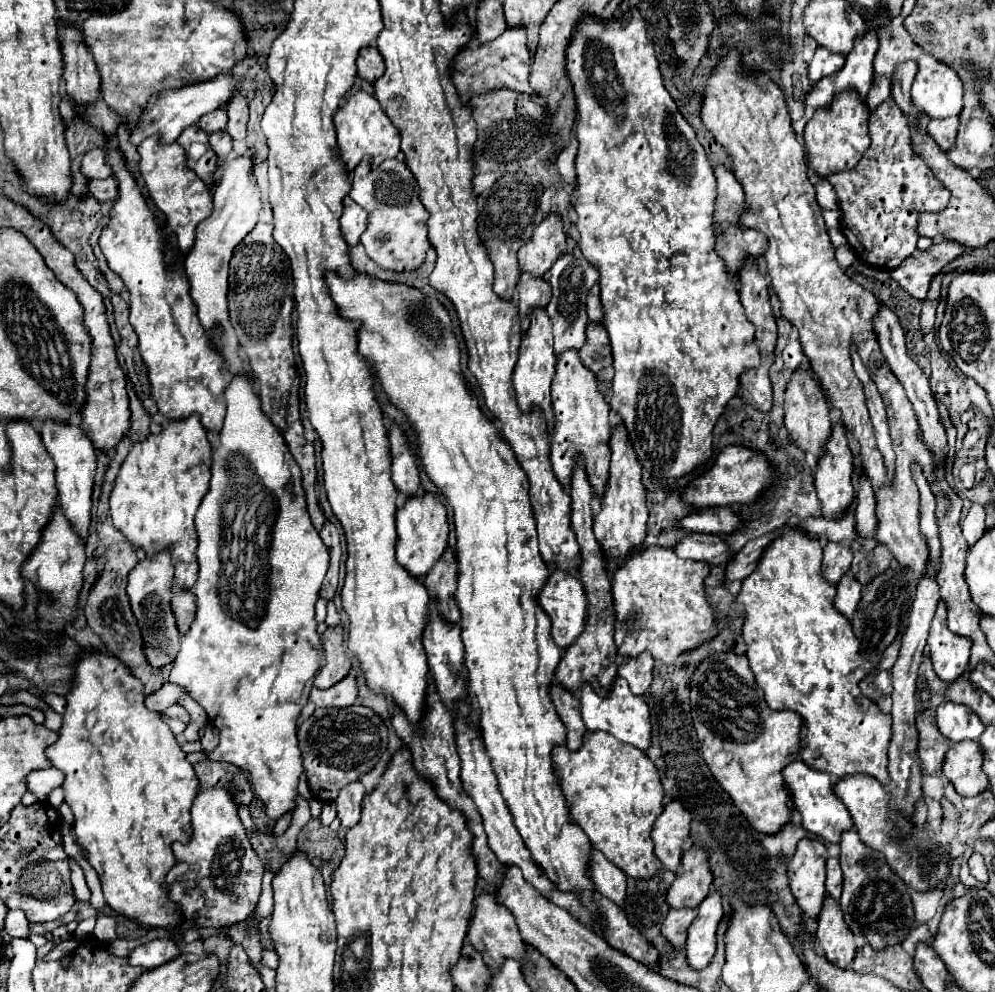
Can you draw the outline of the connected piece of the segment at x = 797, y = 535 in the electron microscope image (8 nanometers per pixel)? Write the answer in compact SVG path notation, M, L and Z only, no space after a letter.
M783 527L783 533L779 537L775 537L767 545L767 549L763 551L763 555L761 555L761 559L757 563L757 569L749 577L743 579L741 591L735 597L735 603L741 603L745 607L745 623L743 623L743 633L741 635L743 635L743 641L747 645L749 667L755 673L755 679L757 679L759 687L765 691L767 705L771 705L771 707L787 707L787 709L793 709L795 713L801 715L801 719L803 719L803 727L801 727L801 733L799 733L799 737L801 737L801 759L809 767L813 767L817 771L823 771L823 773L829 773L833 777L865 773L865 775L875 777L881 785L887 785L889 783L887 747L889 747L889 737L891 737L891 717L881 713L877 709L877 705L873 701L869 701L857 687L859 681L871 671L871 665L869 665L869 661L861 661L861 657L859 657L859 639L853 635L851 623L841 613L837 613L837 609L831 605L831 601L835 597L835 587L831 587L831 583L825 583L821 573L819 573L821 557L823 557L823 547L819 545L819 539L815 535L809 535L803 529L799 529L799 527Z

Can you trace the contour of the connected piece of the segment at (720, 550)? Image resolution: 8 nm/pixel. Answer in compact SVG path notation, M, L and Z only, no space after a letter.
M687 533L681 541L677 541L673 551L679 557L705 561L709 565L727 563L729 557L733 557L733 551L729 551L723 539L715 533Z

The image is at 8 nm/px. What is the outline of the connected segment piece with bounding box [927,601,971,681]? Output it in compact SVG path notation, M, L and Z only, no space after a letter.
M939 601L931 629L929 629L929 657L933 661L935 673L943 681L955 681L967 665L969 665L969 651L971 639L961 637L947 627L947 609L943 601Z

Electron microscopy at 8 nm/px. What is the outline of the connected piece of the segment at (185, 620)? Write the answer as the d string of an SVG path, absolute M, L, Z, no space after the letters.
M177 587L173 597L171 597L171 609L175 613L177 619L177 629L181 635L187 633L187 629L191 627L195 613L197 613L197 601L191 589L181 589Z

